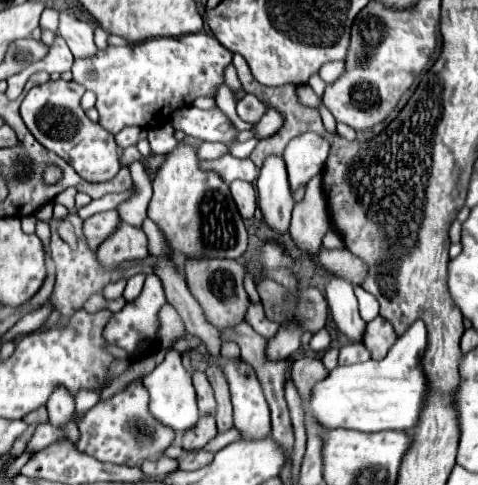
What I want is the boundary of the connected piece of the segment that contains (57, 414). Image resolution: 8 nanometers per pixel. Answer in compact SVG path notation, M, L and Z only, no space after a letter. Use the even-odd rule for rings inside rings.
M55 391L49 397L47 403L47 411L49 411L49 421L55 427L65 427L69 421L73 421L73 413L75 413L75 401L67 391Z

